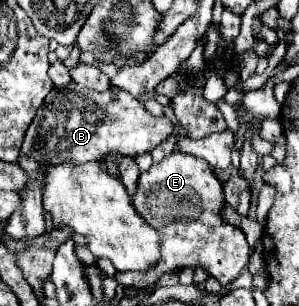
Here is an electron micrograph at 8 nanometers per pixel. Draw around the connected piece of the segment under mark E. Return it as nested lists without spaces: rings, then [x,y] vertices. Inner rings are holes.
[[[173,152],[159,164],[153,164],[139,176],[137,192],[133,194],[133,208],[149,226],[157,230],[161,240],[161,256],[147,272],[115,272],[117,284],[123,288],[143,288],[157,282],[165,272],[185,266],[201,266],[211,278],[217,278],[221,286],[227,286],[239,278],[241,270],[249,262],[251,250],[245,234],[223,222],[223,202],[223,186],[205,160]]]

